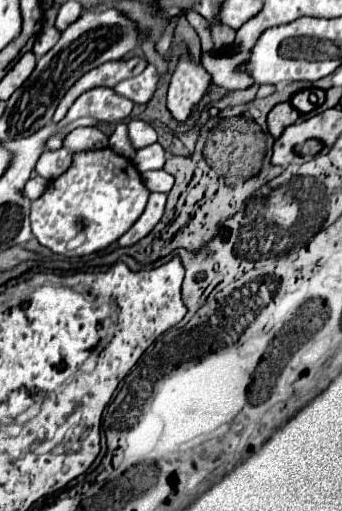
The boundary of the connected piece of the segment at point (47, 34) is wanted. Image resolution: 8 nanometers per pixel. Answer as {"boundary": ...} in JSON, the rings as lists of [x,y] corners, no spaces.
{"boundary":[[[44,25],[32,51],[36,53],[36,57],[42,57],[44,53],[48,53],[58,43],[58,39],[60,39],[60,33],[58,33],[56,25]]]}

